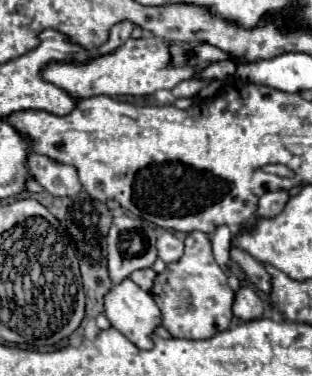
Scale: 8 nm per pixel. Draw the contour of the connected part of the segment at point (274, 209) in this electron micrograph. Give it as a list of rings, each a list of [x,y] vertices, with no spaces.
[[[277,190],[277,192],[267,192],[259,198],[259,216],[273,216],[281,212],[281,206],[285,206],[285,202],[289,200],[289,192],[287,190]]]

